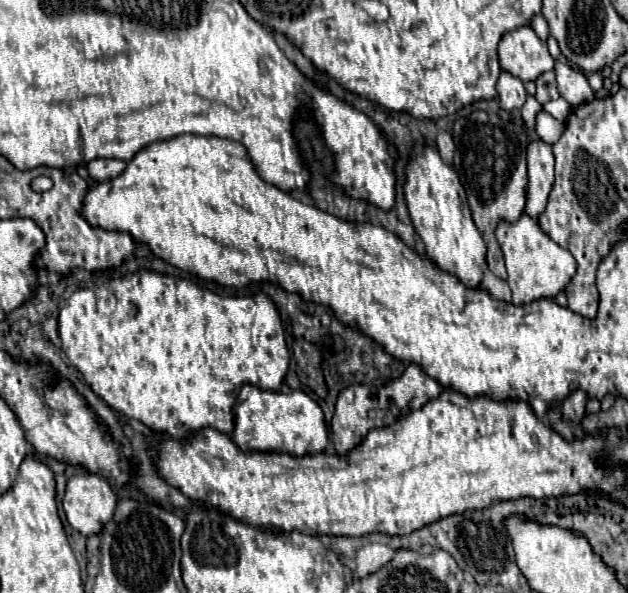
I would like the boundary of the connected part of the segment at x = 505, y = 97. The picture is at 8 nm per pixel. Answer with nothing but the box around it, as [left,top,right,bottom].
[496,71,526,111]

